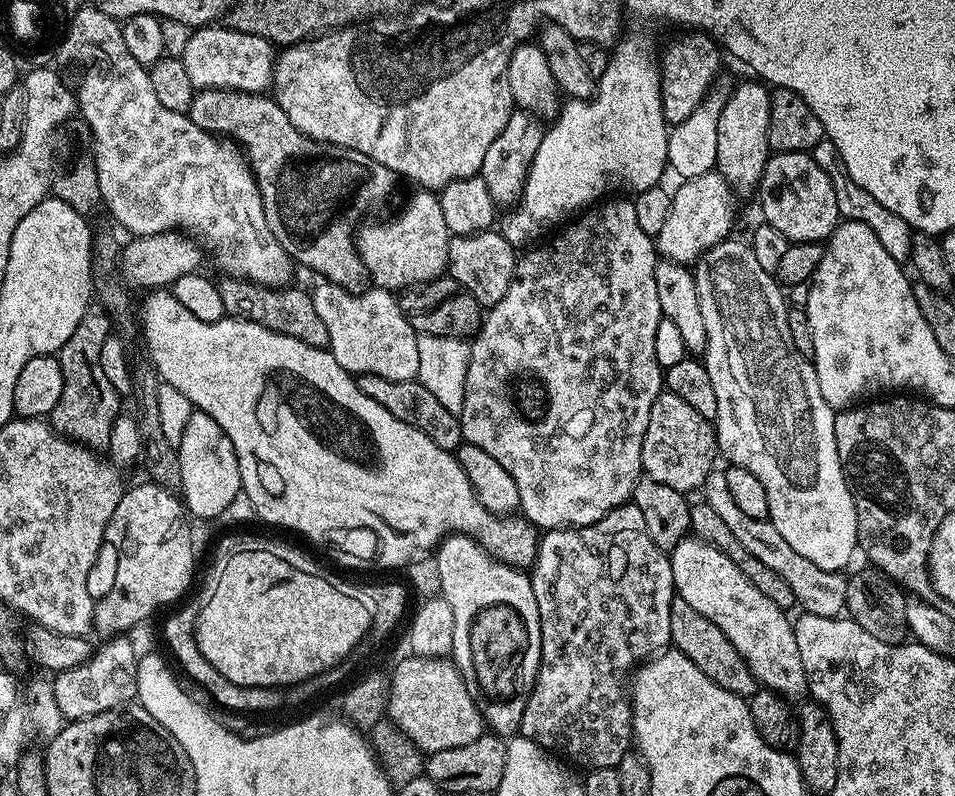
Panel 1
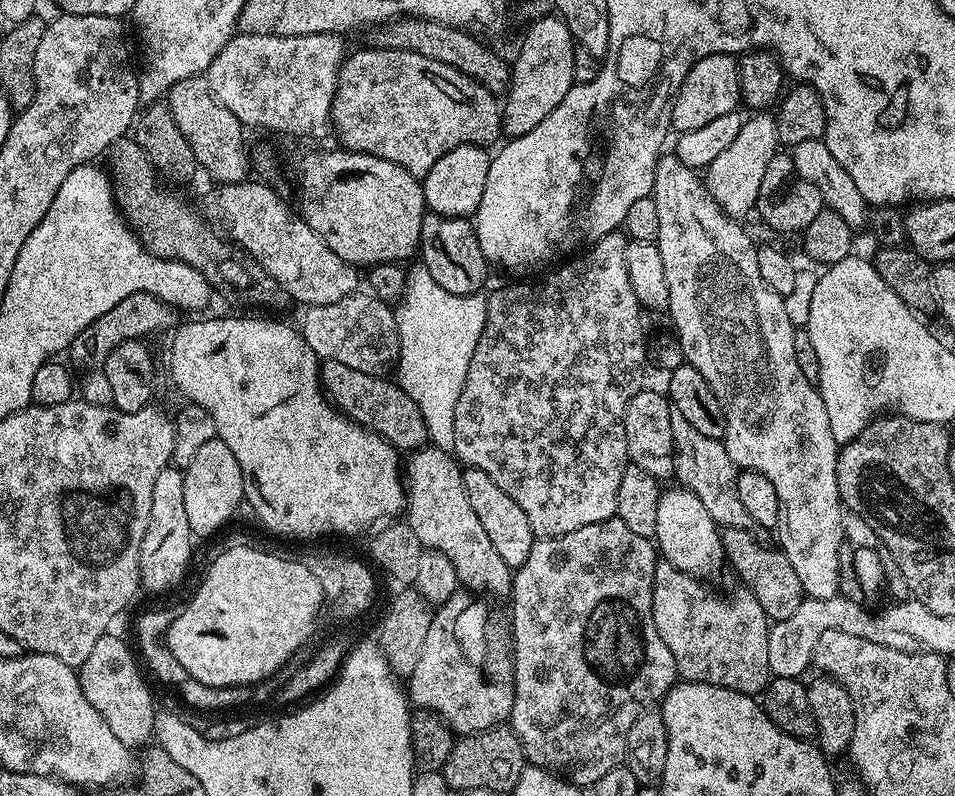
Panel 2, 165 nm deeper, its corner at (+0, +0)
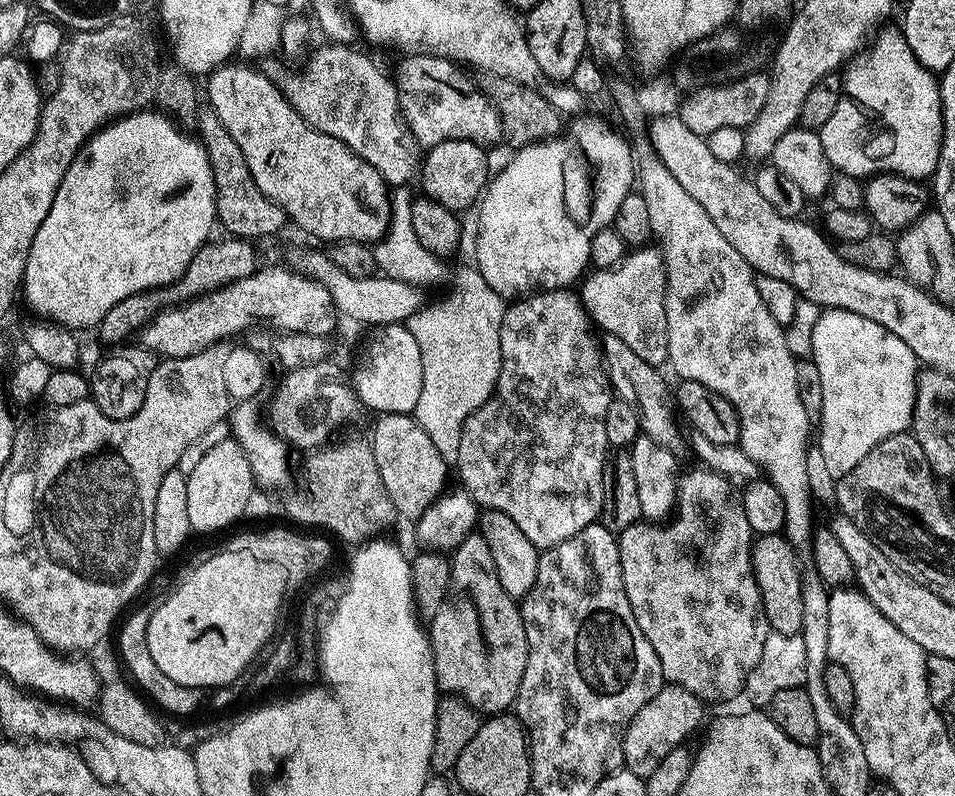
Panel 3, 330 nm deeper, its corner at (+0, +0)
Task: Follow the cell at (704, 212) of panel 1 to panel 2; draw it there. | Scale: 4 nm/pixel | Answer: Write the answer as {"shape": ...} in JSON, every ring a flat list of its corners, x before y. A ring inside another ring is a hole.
{"shape":[[760,110,745,119,742,130,738,130,738,138,734,138,734,142,730,142,730,146,726,146,726,150,722,150,722,154,718,154,714,162,710,162,710,166,706,169,708,195,712,196,714,202,733,220,743,221,745,219,743,216,755,209,758,202,758,190,762,190,762,177,766,175,766,166,770,166,770,158,778,154,780,147,775,115,771,111]]}

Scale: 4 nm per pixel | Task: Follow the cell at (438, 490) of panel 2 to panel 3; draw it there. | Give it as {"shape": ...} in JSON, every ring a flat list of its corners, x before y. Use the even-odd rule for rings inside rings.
{"shape":[[386,413,375,417,370,443,374,450,374,460,378,462,382,482,392,495,392,501,401,517,415,518,435,502,437,496,445,491,448,480,449,461,444,459,438,446,430,440,430,434,422,430,415,415,406,413]]}

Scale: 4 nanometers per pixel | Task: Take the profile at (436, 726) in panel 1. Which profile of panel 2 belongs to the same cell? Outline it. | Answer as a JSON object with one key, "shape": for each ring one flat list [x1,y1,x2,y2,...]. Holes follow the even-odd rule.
{"shape":[[458,590,433,611,430,630,426,633,418,663,414,665,414,674,406,680,409,701,416,708,437,712,453,733,460,736,503,725,511,717,514,706,514,662,509,641,496,640,492,644,488,637,488,608,476,596,479,595]]}

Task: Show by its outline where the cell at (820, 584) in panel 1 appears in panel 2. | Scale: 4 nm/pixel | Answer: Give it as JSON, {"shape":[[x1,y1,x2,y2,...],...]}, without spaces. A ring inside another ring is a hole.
{"shape":[[675,411,672,413,672,433,676,447,675,475,680,476,679,483,694,494,698,494,702,506,706,506,710,518,714,518,716,525,724,528,755,529,754,518,746,514,741,500,738,499,738,482,736,481,738,469,730,458,730,454,726,454,723,440,706,438,706,434,694,430,694,426,690,426,690,422,686,422,686,418,682,418,682,414]]}

